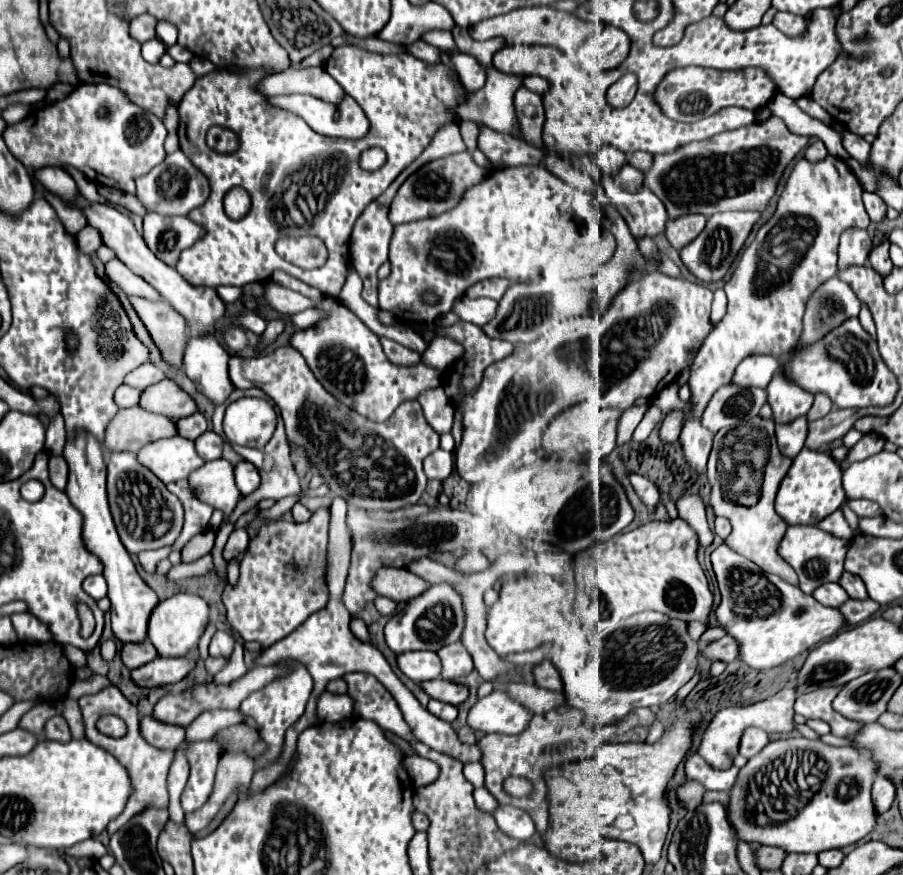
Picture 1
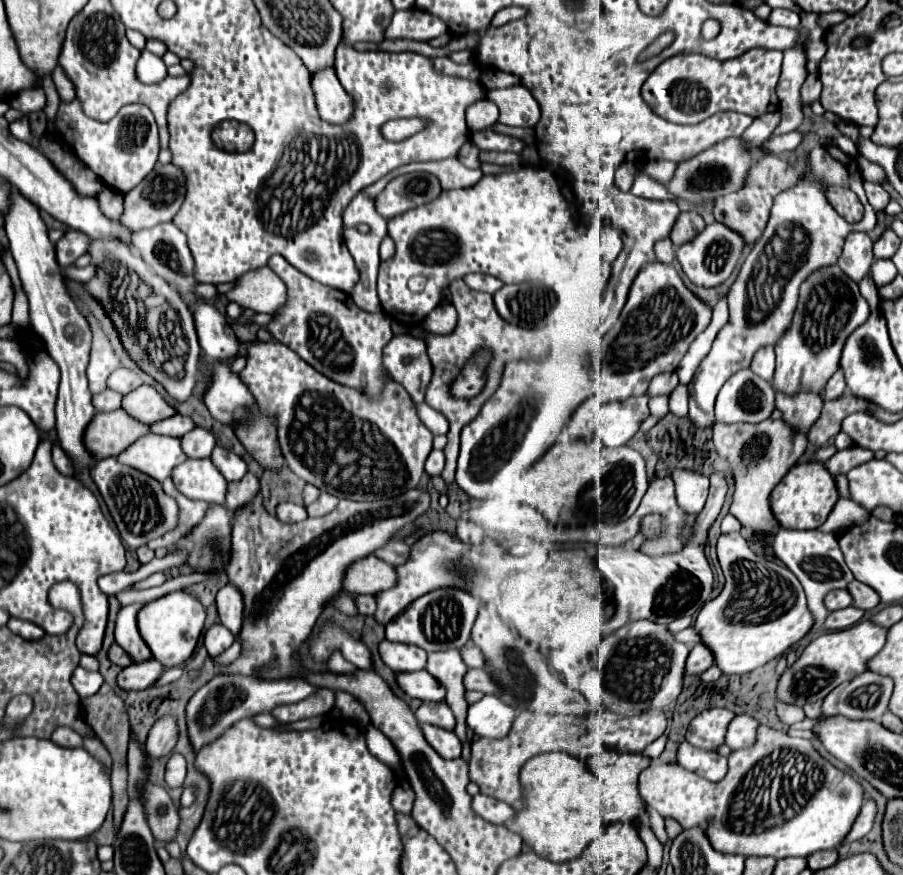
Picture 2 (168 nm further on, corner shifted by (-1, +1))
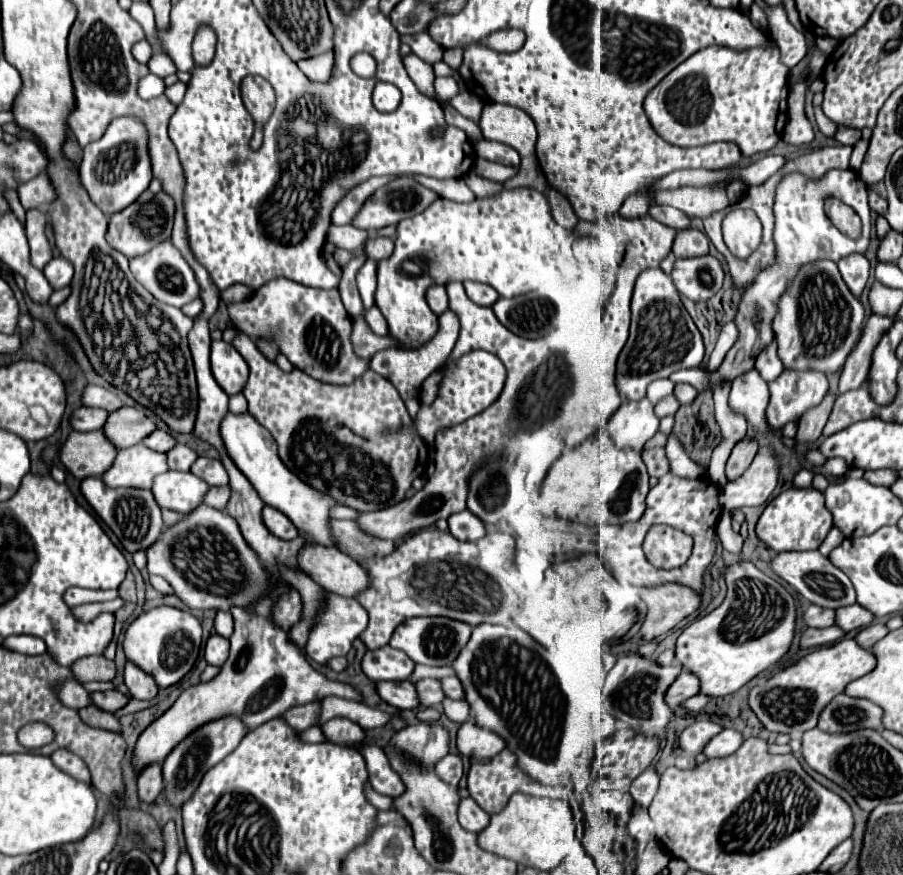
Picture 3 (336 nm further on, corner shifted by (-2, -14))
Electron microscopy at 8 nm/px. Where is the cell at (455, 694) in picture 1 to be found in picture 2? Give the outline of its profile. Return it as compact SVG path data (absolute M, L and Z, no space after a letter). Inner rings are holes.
M427 670L399 672L395 680L399 688L411 698L419 698L423 702L443 702L445 700L445 688Z

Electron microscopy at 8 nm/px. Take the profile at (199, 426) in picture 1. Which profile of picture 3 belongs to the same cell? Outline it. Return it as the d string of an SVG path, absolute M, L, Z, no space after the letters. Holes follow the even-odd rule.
M156 429L152 435L148 435L146 439L144 439L144 443L150 447L150 449L166 453L170 449L178 443L168 431L160 431L160 429Z

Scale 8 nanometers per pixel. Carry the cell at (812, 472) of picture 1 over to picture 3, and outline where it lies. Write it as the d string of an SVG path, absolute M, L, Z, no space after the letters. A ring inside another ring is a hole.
M790 487L766 505L756 525L756 535L766 547L778 553L806 551L806 549L818 549L830 529L832 529L832 515L824 505L824 493L814 487L808 487L808 489Z

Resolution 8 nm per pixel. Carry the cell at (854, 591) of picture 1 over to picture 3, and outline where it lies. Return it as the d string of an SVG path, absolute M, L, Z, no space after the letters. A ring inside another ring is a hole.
M858 603L850 605L850 607L840 607L836 613L838 613L838 627L842 627L844 631L868 627L874 621L874 615Z

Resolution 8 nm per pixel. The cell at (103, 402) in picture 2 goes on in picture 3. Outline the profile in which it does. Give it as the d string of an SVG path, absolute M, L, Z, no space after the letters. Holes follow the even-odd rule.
M80 407L74 415L72 415L72 427L76 431L98 431L104 427L108 419L108 411L106 409L98 409L98 407Z

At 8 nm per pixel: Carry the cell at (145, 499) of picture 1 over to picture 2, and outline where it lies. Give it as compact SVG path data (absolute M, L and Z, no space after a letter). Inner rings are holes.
M105 458L93 464L91 468L91 478L101 490L101 496L119 528L119 534L123 542L131 548L137 550L139 546L147 544L153 538L163 536L177 524L177 504L173 498L165 496L161 484L153 480L151 476L119 464L115 458Z

